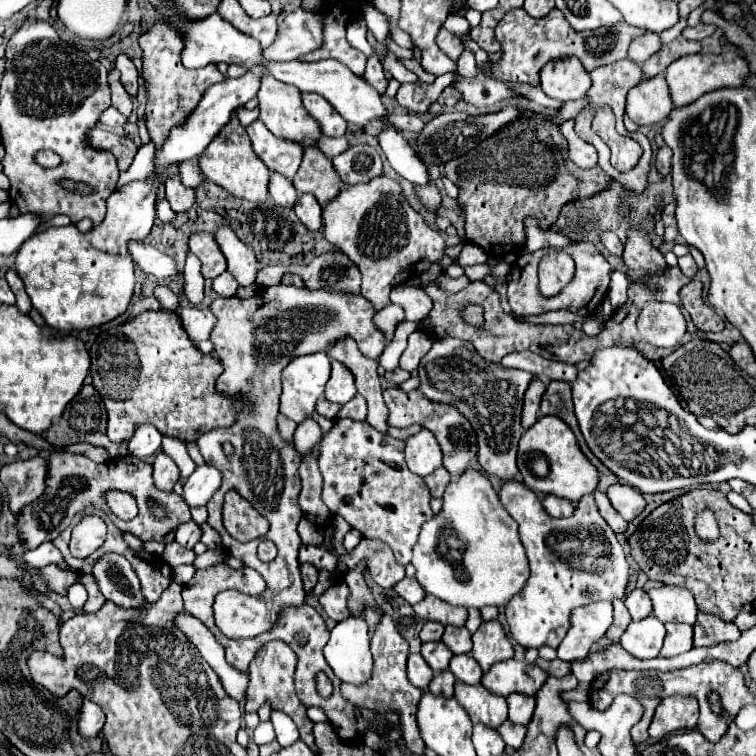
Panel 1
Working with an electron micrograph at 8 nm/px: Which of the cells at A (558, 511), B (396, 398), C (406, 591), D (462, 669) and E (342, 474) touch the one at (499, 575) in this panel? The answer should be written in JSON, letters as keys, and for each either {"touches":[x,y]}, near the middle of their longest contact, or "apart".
{"A":"apart","B":{"touches":[462,473]},"C":{"touches":[420,584]},"D":"apart","E":{"touches":[418,536]}}

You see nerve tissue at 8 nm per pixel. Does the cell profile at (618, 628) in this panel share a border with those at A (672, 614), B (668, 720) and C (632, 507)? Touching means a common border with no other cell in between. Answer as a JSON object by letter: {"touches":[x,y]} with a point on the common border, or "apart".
{"A":"apart","B":"apart","C":"apart"}

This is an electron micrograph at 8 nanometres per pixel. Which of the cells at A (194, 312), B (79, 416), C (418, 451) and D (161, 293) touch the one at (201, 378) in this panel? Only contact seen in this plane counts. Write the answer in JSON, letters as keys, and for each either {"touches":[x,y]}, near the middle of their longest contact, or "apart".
{"A":{"touches":[185,329]},"B":{"touches":[107,417]},"C":"apart","D":{"touches":[167,310]}}

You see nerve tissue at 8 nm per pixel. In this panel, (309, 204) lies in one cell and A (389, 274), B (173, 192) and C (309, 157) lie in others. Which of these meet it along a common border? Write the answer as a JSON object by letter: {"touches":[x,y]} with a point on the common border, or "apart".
{"A":{"touches":[321,218]},"B":"apart","C":{"touches":[314,197]}}

